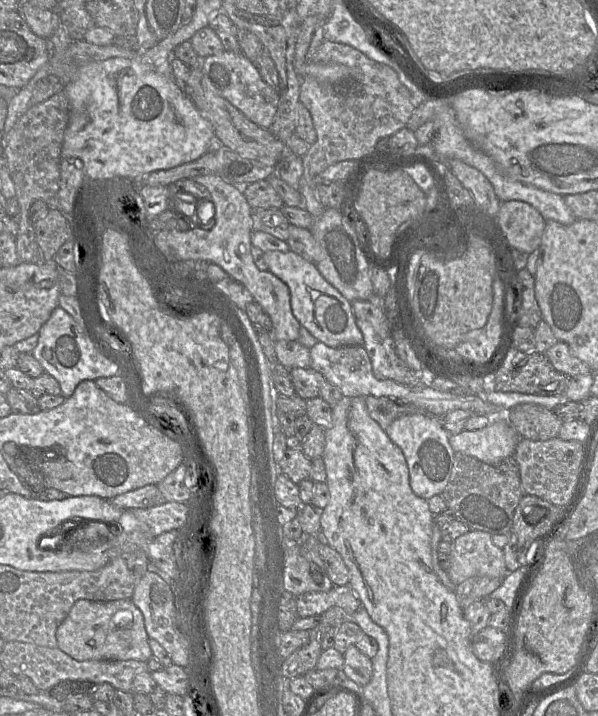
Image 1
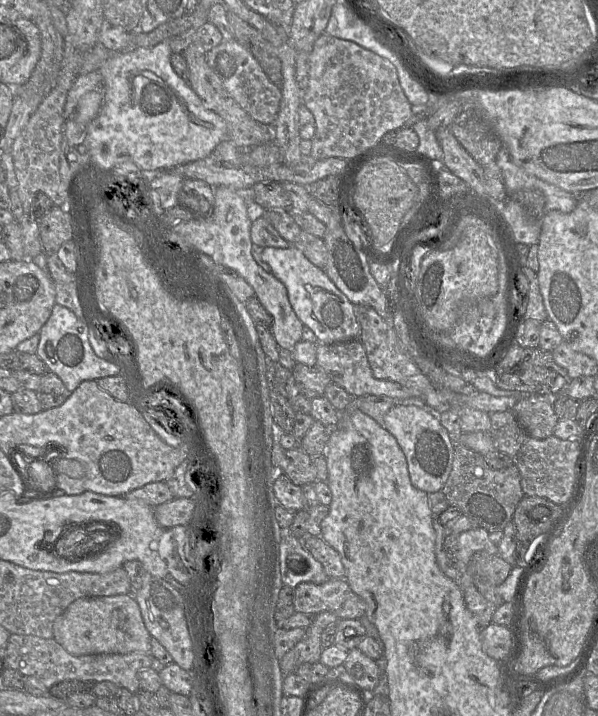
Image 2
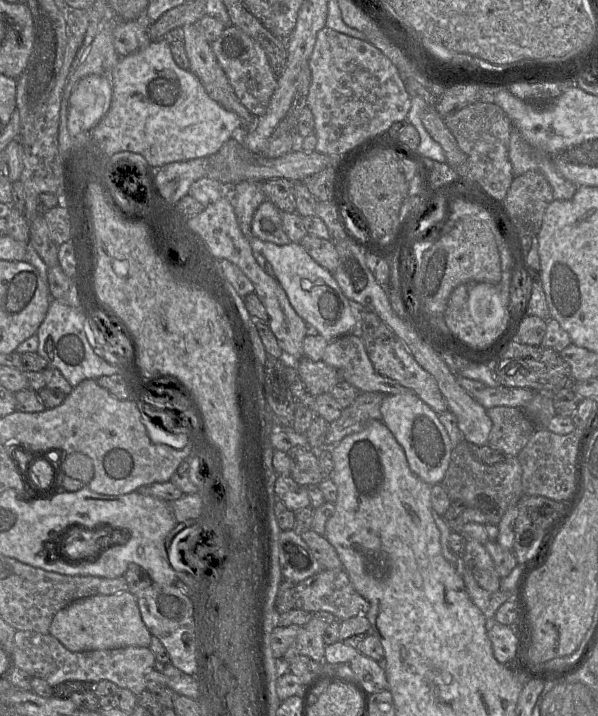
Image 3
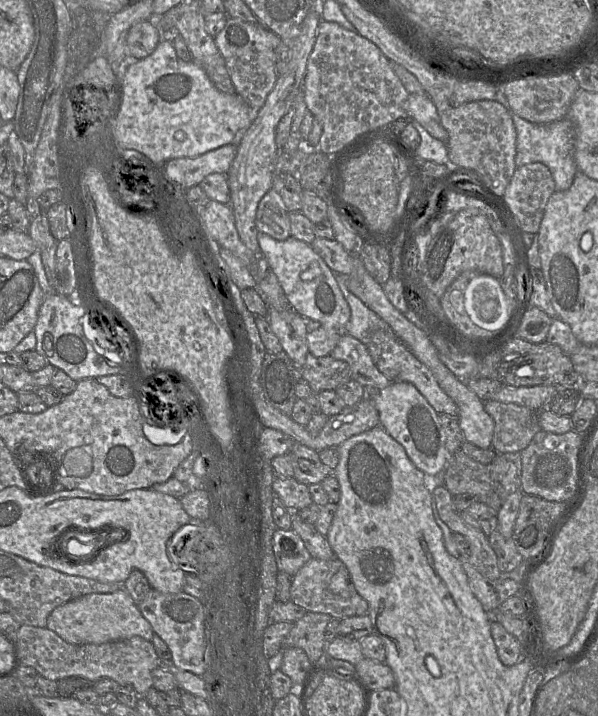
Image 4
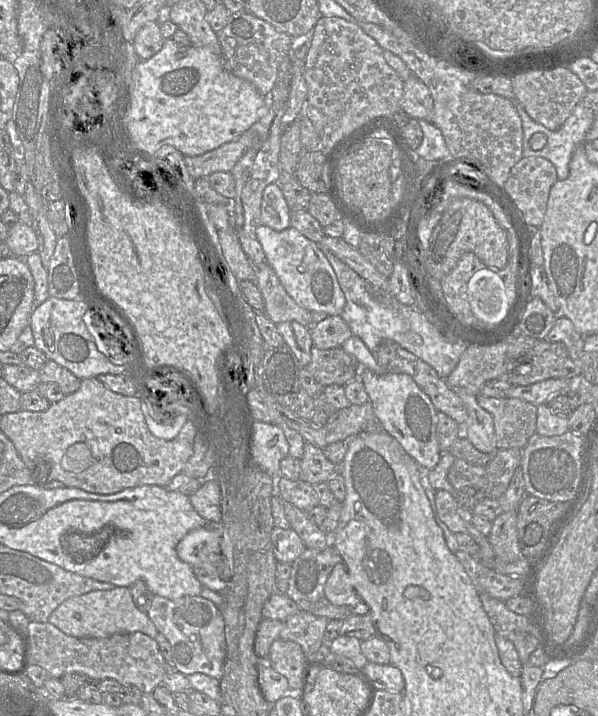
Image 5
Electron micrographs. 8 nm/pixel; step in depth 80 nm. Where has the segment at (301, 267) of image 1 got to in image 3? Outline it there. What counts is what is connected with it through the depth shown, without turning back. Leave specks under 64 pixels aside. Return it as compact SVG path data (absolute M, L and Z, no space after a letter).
M258 241L262 252L274 270L274 277L286 292L289 302L297 314L315 327L328 341L350 334L355 330L356 318L333 273L320 266L305 251L300 243L277 245L272 242Z

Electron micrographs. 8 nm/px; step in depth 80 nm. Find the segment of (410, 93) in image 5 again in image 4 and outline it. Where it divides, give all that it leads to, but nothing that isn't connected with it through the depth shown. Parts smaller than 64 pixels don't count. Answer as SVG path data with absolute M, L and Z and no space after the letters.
M409 94L405 101L405 112L410 119L418 121L434 138L444 142L447 147L448 132L442 125L437 108L425 94Z

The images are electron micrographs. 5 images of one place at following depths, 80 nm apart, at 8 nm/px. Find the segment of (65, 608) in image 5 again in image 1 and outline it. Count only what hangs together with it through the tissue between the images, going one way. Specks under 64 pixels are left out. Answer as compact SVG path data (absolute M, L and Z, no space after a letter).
M80 599L71 607L56 630L57 646L77 661L86 660L137 660L147 662L152 657L142 612L131 599L91 601Z

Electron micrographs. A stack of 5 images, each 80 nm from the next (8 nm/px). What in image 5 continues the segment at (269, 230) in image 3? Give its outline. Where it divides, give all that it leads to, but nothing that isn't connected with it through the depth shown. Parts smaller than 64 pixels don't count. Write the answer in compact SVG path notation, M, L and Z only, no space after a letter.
M279 183L266 186L261 202L261 224L276 231L290 227L291 211L283 196Z

